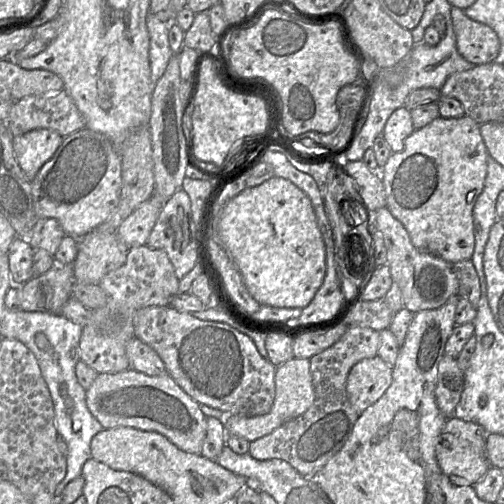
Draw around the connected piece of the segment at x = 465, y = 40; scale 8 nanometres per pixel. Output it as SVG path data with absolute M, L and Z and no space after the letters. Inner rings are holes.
M451 6L450 13L459 54L476 66L494 62L500 50L495 31L468 18L460 8Z

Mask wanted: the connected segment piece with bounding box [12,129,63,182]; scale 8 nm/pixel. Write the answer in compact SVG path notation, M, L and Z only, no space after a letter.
M35 129L12 139L20 168L32 182L40 168L54 155L63 137L51 129Z

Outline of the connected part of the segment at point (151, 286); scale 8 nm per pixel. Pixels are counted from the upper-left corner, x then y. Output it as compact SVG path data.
M147 245L130 247L125 263L104 276L98 284L107 295L107 303L91 310L91 319L82 328L80 359L99 374L131 369L126 344L135 337L135 312L149 306L169 306L171 298L180 293L179 282L174 267L163 250L152 249Z

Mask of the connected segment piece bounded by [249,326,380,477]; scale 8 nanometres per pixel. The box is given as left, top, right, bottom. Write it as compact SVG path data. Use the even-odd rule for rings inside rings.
M348 326L335 344L311 357L310 373L315 392L313 404L299 417L284 423L270 434L250 442L249 454L256 460L284 460L303 477L312 476L325 466L343 447L360 415L347 397L348 373L362 359L375 357L379 345L378 331L367 327Z

